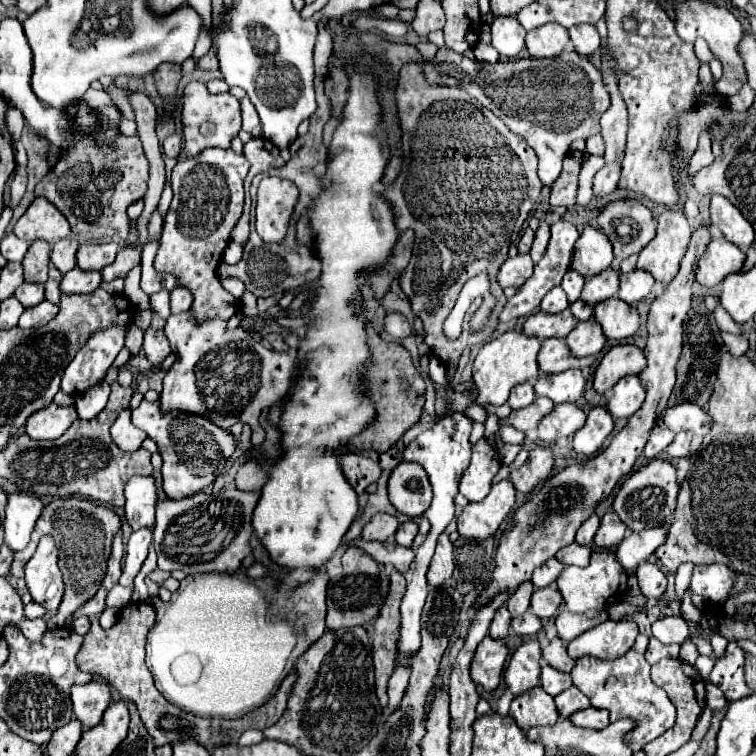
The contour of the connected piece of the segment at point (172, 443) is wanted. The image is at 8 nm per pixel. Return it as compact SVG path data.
M143 400L139 404L139 408L133 410L133 424L143 428L147 432L149 438L153 438L159 446L159 454L163 456L163 468L161 468L161 474L163 474L163 490L169 498L187 498L187 496L193 496L197 492L201 492L203 488L207 488L209 484L215 482L217 478L217 472L221 468L221 462L225 466L225 460L231 458L233 450L235 450L235 438L227 432L227 430L221 430L217 428L213 422L209 422L207 418L203 416L195 416L195 414L185 414L185 412L161 412L159 410L159 404L151 404L147 400Z

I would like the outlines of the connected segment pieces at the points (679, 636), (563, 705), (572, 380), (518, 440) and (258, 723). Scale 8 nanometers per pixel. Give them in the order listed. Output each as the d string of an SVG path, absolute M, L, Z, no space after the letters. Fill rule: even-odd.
M665 616L653 624L653 636L663 644L683 644L689 638L687 620L681 616Z
M571 686L571 688L563 690L561 694L557 694L555 704L557 704L557 710L559 710L561 718L569 718L573 712L591 706L587 696L583 696L583 692L579 692L579 688L575 688L575 686Z
M565 370L561 374L545 374L535 382L537 396L547 396L555 404L577 402L585 394L587 380L581 370Z
M501 424L500 432L503 442L507 442L507 444L523 444L523 438L525 438L525 434L523 434L523 432L519 432L517 428Z
M133 602L129 606L125 606L119 614L119 620L113 628L109 630L103 630L99 626L99 620L97 616L91 618L91 630L85 634L85 640L83 640L83 648L79 650L79 670L83 672L91 672L91 674L99 674L103 676L123 698L129 698L135 706L137 706L137 712L149 732L149 736L153 738L153 744L155 746L163 746L163 744L175 744L175 742L181 742L181 740L187 740L187 738L193 738L197 740L199 744L203 744L207 750L213 750L217 746L225 746L225 744L231 744L231 742L237 742L239 736L249 730L249 728L255 728L255 730L265 730L269 726L273 726L285 706L287 706L287 698L289 698L289 692L291 692L291 686L295 682L295 672L287 674L285 680L281 682L279 690L275 692L275 696L265 702L265 706L245 714L243 718L237 718L237 720L225 720L225 718L199 718L199 716L193 716L189 712L183 712L179 708L175 708L171 702L167 702L163 698L163 694L155 688L153 684L153 676L145 664L145 642L147 642L147 632L153 628L155 624L155 608L147 602Z

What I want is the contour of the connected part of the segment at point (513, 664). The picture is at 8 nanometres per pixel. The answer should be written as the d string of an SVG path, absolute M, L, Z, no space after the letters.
M529 640L513 652L505 670L505 682L507 686L511 684L509 690L515 696L539 684L539 672L541 672L539 662L541 662L541 648L537 640Z

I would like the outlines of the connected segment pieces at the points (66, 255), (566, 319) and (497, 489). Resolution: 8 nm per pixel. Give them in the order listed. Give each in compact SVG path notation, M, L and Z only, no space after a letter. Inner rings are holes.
M67 236L59 242L53 244L53 250L51 250L51 262L55 264L55 268L59 268L61 274L69 272L75 268L75 252L77 252L77 246L79 242L73 238L73 236Z
M563 310L559 314L545 314L545 312L535 312L525 320L523 332L527 336L537 336L537 338L565 338L573 328L577 320L571 314L571 310Z
M509 480L493 484L485 500L477 504L467 504L457 518L459 534L467 540L487 540L493 536L501 522L507 518L515 504L515 488Z

